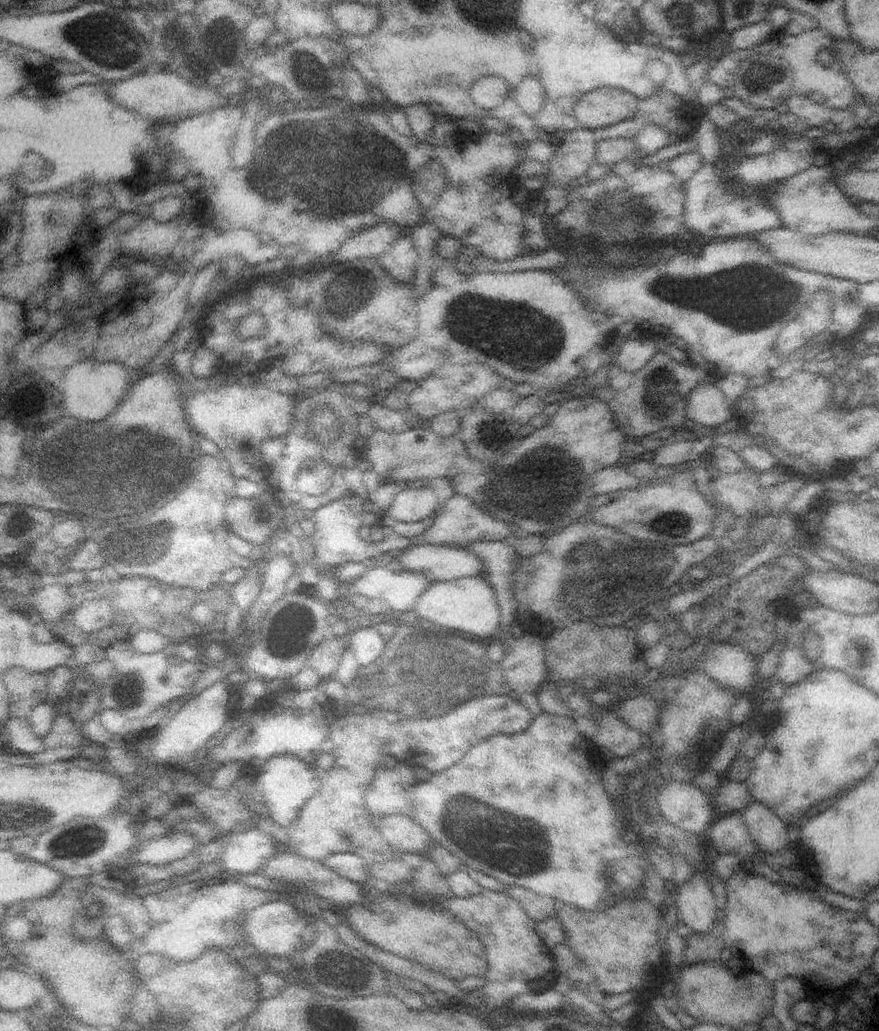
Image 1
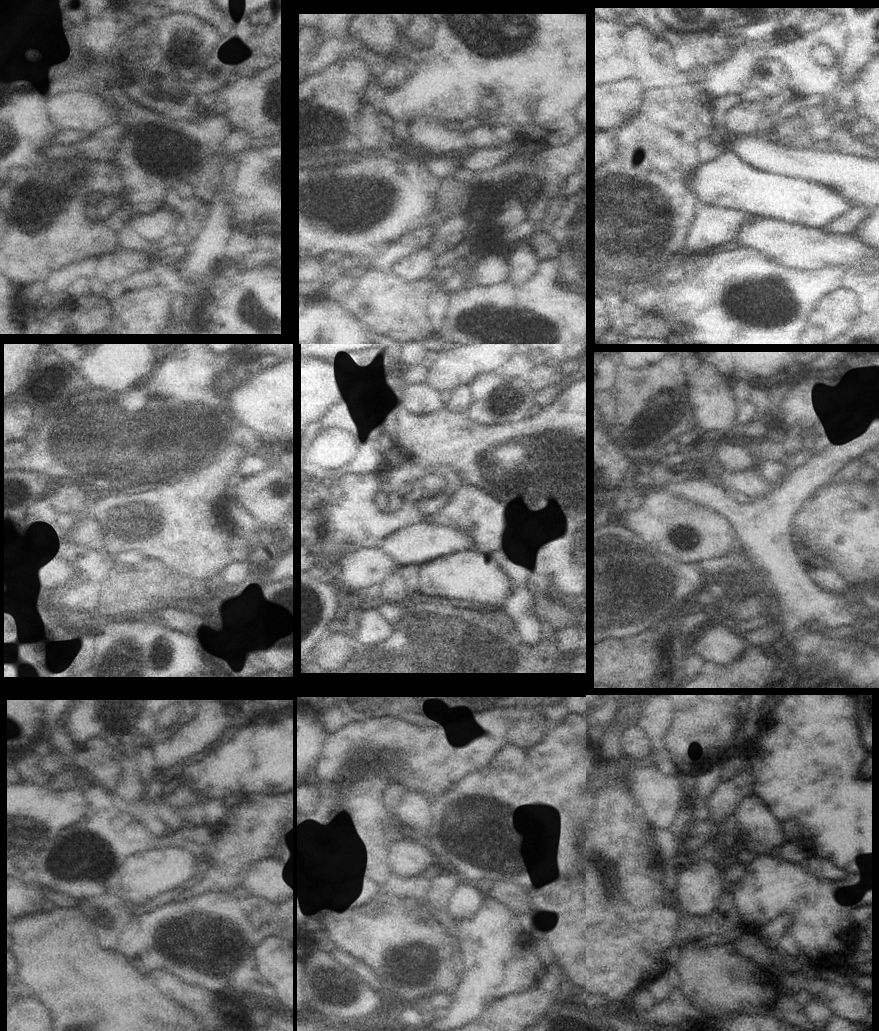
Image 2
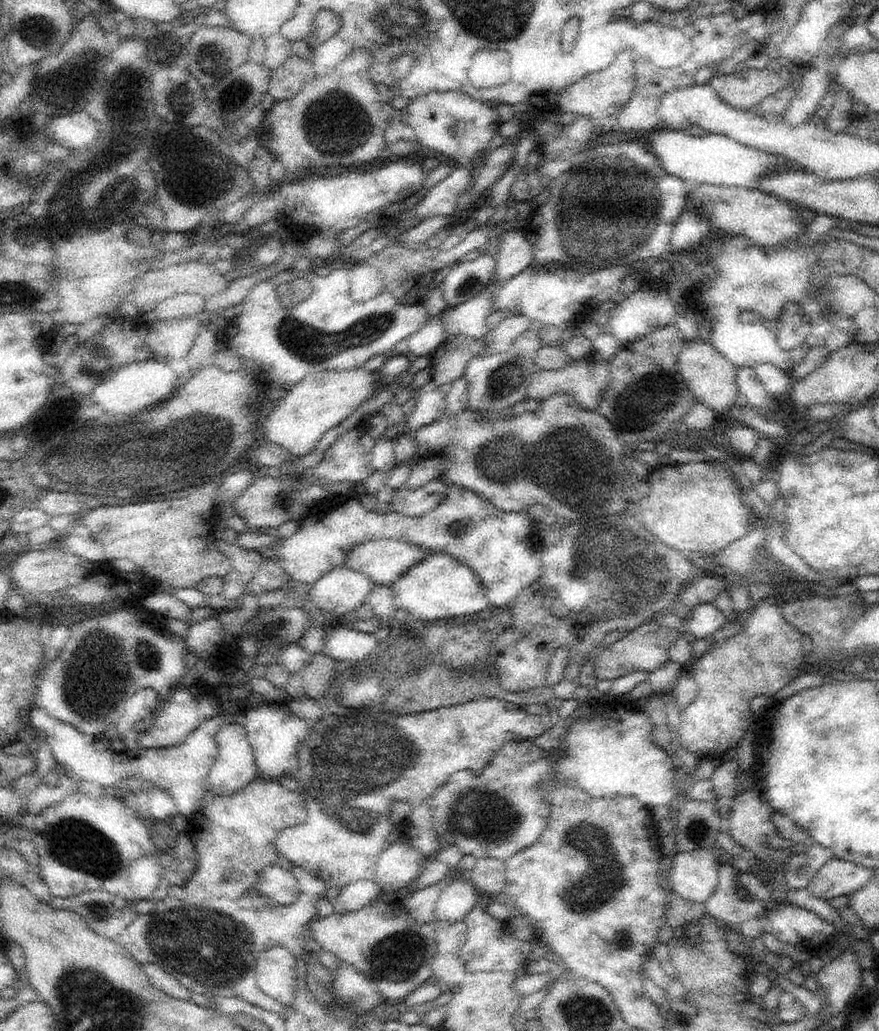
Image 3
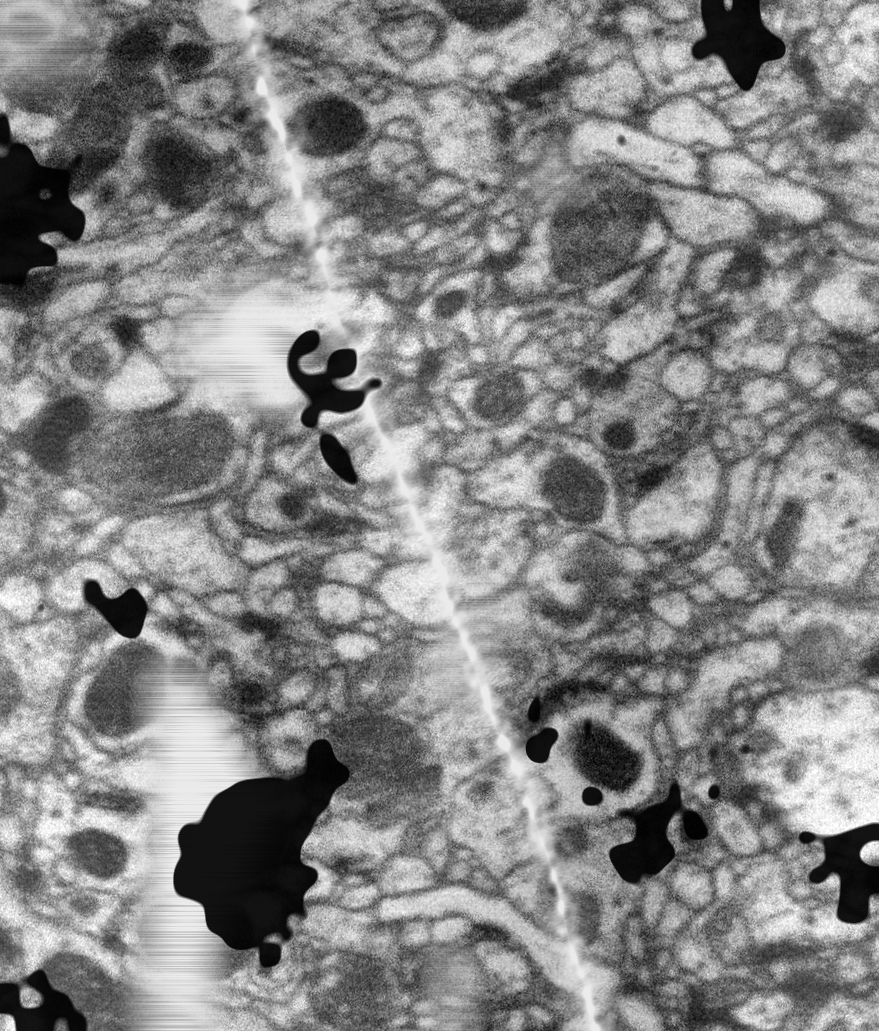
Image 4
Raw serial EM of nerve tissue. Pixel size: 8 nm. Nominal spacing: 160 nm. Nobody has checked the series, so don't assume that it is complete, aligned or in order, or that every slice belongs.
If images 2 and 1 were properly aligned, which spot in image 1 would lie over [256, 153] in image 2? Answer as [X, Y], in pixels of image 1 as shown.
[273, 140]

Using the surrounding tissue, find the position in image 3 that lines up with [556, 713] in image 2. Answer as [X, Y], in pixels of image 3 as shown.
[560, 703]

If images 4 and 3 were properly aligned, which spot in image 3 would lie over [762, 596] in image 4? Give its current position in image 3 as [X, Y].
[780, 597]

